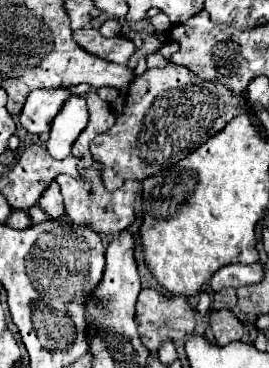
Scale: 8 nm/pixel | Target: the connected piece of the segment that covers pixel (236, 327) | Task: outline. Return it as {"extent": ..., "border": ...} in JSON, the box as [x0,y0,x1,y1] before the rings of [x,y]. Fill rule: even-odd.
{"extent":[209,310,245,346],"border":[[[213,310],[209,322],[219,346],[227,346],[233,340],[241,340],[245,334],[241,320],[231,310]]]}

